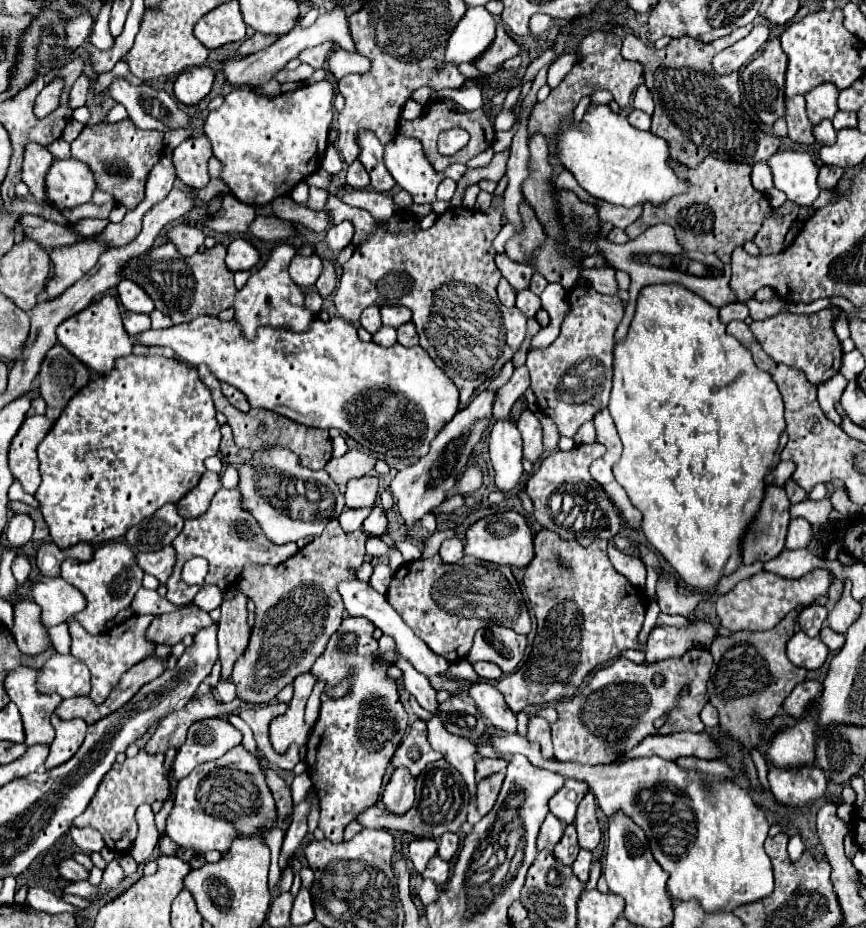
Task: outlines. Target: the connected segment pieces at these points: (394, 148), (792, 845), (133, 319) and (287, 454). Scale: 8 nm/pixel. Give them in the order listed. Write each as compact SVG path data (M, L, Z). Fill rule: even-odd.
M395 136L385 146L385 166L395 182L413 196L415 204L431 204L441 215L451 206L447 202L437 204L436 190L445 174L439 174L429 166L421 142L405 136Z
M791 836L791 840L789 840L789 858L793 860L793 862L797 862L797 860L801 860L801 856L803 856L803 852L805 852L805 844L803 844L803 840L801 840L801 836Z
M123 312L123 326L131 334L131 338L139 336L141 332L151 328L151 318L145 314L135 314L135 312Z
M275 446L269 452L253 454L251 462L239 466L239 476L241 476L239 490L243 496L243 506L259 520L265 536L277 544L297 542L305 536L319 536L325 530L325 526L333 518L337 518L345 508L343 494L339 492L337 484L329 478L329 474L325 470L309 470L309 468L299 466L297 456L285 448ZM269 466L273 466L281 476L295 476L295 480L297 480L295 494L293 494L293 498L287 498L287 502L285 500L275 502L271 496L265 496L257 490L255 474L259 468L269 468Z

